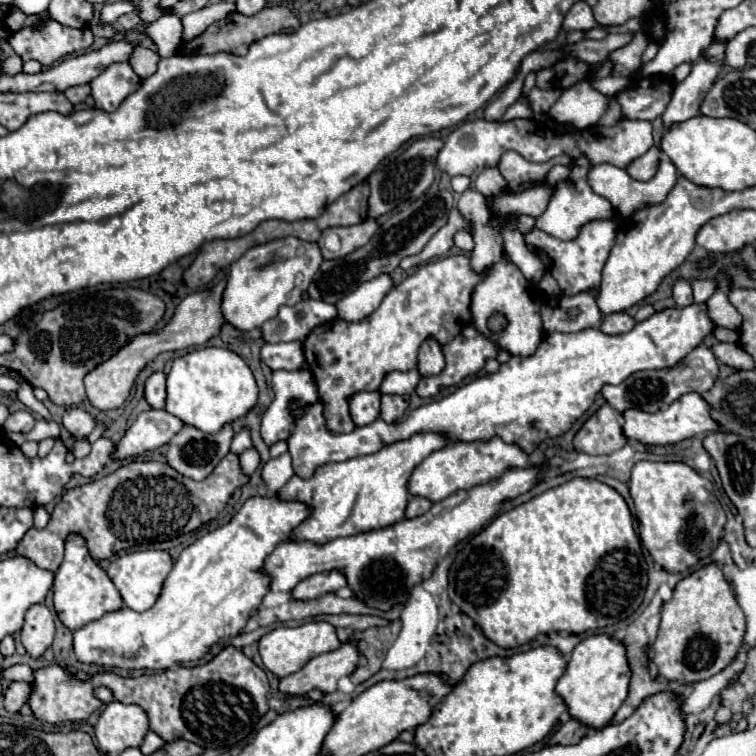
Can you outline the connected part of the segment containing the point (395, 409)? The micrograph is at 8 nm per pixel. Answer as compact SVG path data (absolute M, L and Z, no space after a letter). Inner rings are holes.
M384 395L382 397L382 419L386 423L394 423L396 419L400 419L408 407L410 397L408 395Z

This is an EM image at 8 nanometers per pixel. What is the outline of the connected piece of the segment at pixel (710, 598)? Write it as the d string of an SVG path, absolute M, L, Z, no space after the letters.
M712 563L690 573L676 585L674 597L662 607L658 637L652 645L652 661L658 667L658 677L678 681L682 685L710 679L734 661L742 647L744 633L744 613L740 611L722 569Z

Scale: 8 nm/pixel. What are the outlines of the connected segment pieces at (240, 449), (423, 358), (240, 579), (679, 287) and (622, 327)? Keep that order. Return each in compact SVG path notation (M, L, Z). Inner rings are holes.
M244 429L244 431L240 431L240 433L236 433L236 435L234 435L230 451L232 451L234 455L240 455L240 453L244 453L244 451L246 451L246 449L250 449L250 447L252 447L250 433Z
M428 337L422 345L420 345L420 353L418 353L418 371L422 375L438 375L444 369L444 355L442 355L442 345Z
M252 497L244 503L244 507L232 517L230 523L218 527L216 531L206 533L196 543L186 547L176 559L172 571L168 573L162 593L152 609L138 613L128 607L120 611L112 611L102 619L96 619L82 629L74 631L74 653L80 663L86 665L102 665L102 667L120 667L120 669L170 669L176 663L198 661L206 655L206 651L224 637L236 637L250 613L262 603L262 597L268 593L268 575L260 571L266 555L270 551L290 539L292 529L300 525L308 517L308 507L300 501L278 501L276 497Z
M684 279L676 281L676 285L674 285L674 301L676 301L678 307L692 305L692 287L690 287L688 281L684 281Z
M610 313L600 323L600 331L610 333L610 335L618 335L618 333L628 333L634 325L636 325L636 321L628 313Z

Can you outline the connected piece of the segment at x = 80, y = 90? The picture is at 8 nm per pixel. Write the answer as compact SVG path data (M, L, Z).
M78 85L78 87L70 87L70 89L66 89L64 91L64 95L68 97L68 101L70 103L80 103L80 101L84 101L86 97L88 97L88 85Z

